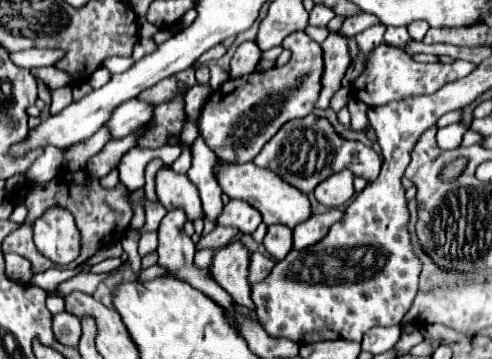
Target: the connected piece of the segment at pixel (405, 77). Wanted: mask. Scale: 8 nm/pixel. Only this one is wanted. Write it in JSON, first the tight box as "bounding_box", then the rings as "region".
{"bounding_box":[353,43,475,107],"region":[[[383,43],[369,53],[363,73],[353,83],[353,95],[355,95],[355,99],[363,101],[367,107],[381,107],[381,105],[387,105],[395,99],[435,93],[435,91],[439,91],[439,87],[443,87],[451,81],[457,81],[461,77],[467,77],[467,73],[471,73],[473,69],[475,69],[475,65],[469,61],[455,61],[451,65],[417,63],[405,51]]]}

